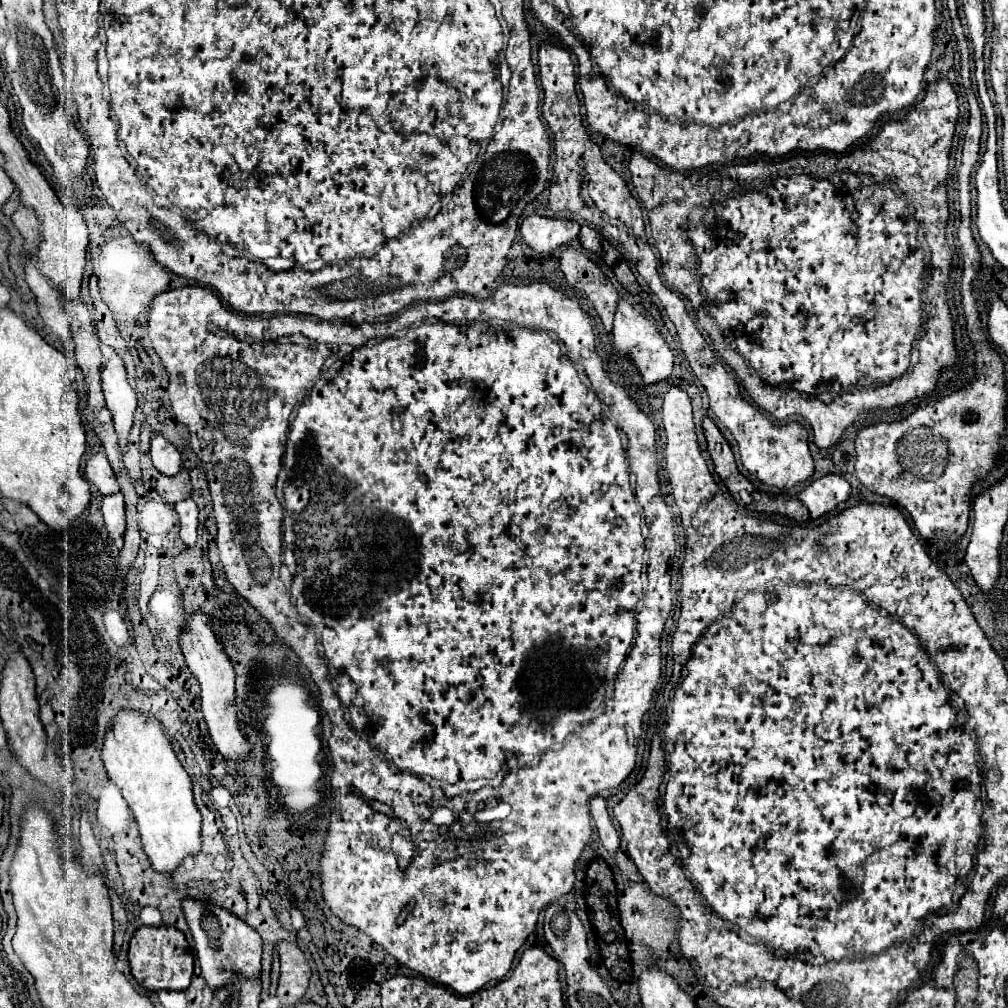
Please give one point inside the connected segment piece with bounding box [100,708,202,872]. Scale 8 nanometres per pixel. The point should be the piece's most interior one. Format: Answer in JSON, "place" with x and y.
{"place":[138,756]}

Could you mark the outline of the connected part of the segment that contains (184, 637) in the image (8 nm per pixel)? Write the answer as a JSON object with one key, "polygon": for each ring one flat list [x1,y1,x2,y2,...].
{"polygon":[[194,614,190,620,186,620,186,630,180,634,180,648,186,658,188,668,194,672,194,676,200,682,202,696,202,712,204,720,210,726,210,738,214,740,218,752,228,760,228,762,246,762,252,744,246,738,246,734,240,730,238,724,238,710,236,710,236,690,234,690,234,666,230,664,228,656,222,650,222,642,214,636,210,628,210,618,206,614]]}

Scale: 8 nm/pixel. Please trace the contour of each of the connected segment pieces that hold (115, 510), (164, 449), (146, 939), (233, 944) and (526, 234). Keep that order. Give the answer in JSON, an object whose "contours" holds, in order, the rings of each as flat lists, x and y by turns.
{"contours":[[[120,492,112,494,112,496,104,496,102,514,104,514,104,522,110,530,116,546,122,548,124,530,126,530,126,516,124,516,124,498]],[[154,436,150,442,150,454,154,468,164,476,176,476,182,470,180,452,162,436]],[[142,926,134,932,128,950,128,962,136,982,152,992,186,990,194,972,194,956,186,936,174,926]],[[184,898,182,912,196,942,204,980,212,990,228,984,234,974,246,974,246,978,252,978,252,974,260,974,260,934,256,934,256,930,252,930,242,918,236,918,236,914,230,914,230,910,224,910,214,902,204,902,198,898]],[[532,214,524,218,520,232,524,242,536,252,550,252,560,244,568,244,578,236,580,224,568,218,548,218]]]}

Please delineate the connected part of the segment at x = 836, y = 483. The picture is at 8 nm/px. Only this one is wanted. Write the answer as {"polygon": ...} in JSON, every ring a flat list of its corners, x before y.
{"polygon":[[826,474,798,494,800,502,810,510,810,518,820,518,822,514,834,510,840,502,848,500,848,496,850,484,838,474]]}

